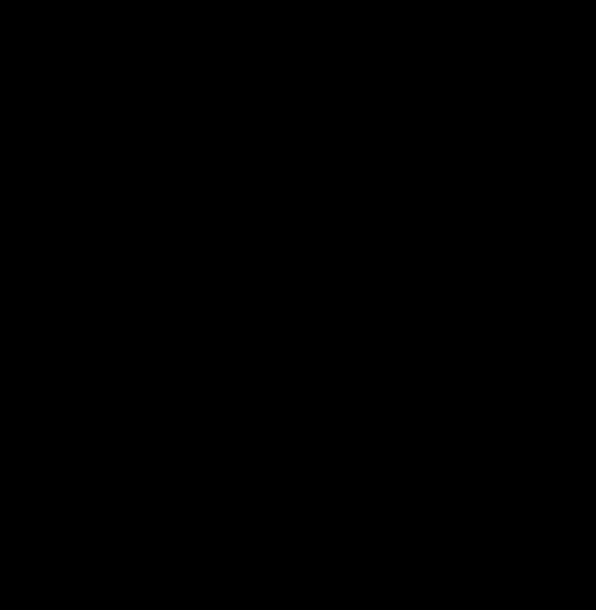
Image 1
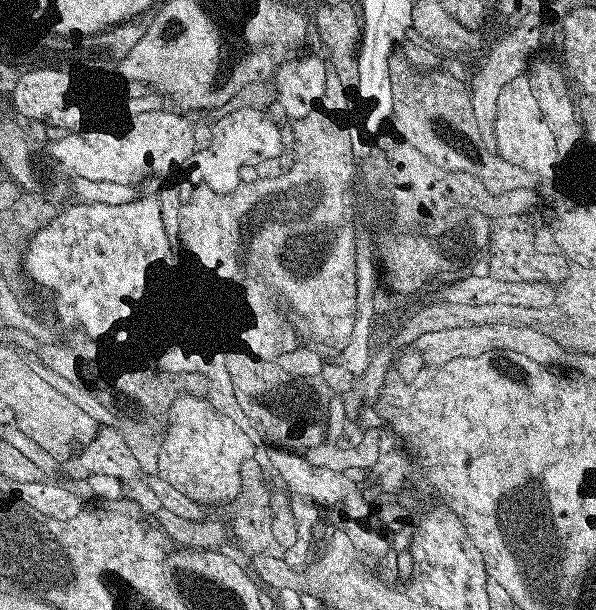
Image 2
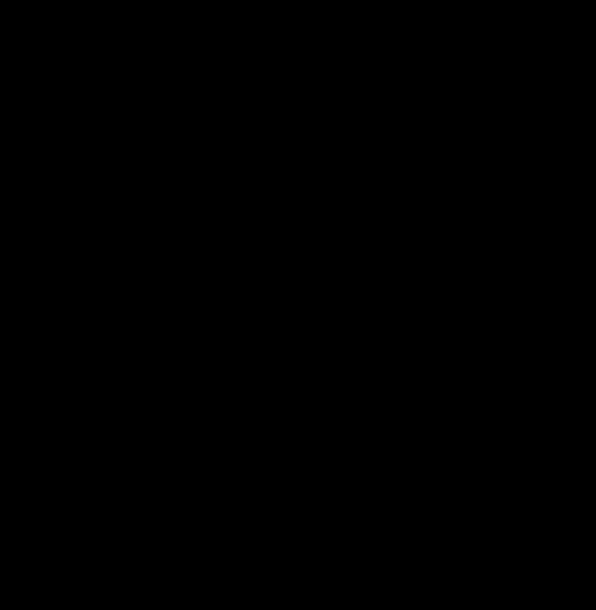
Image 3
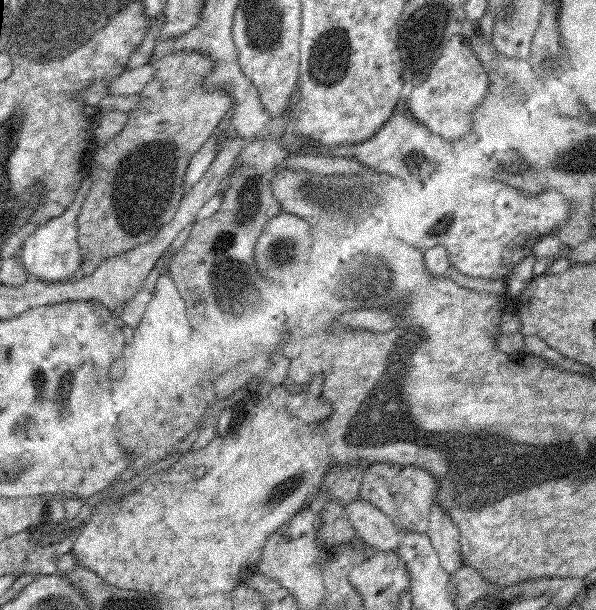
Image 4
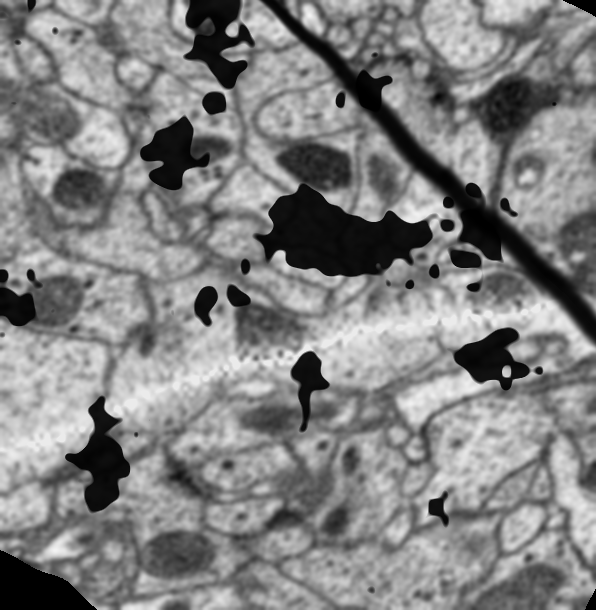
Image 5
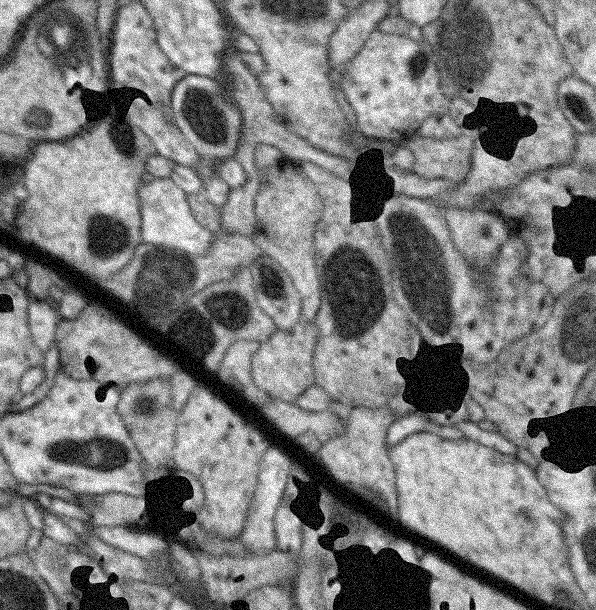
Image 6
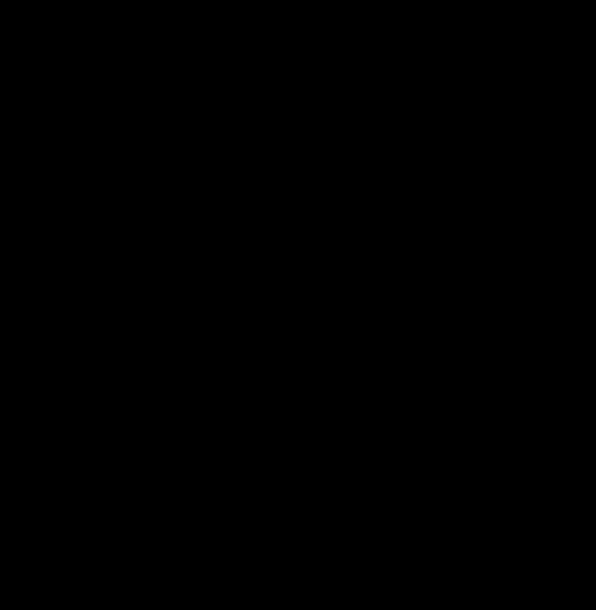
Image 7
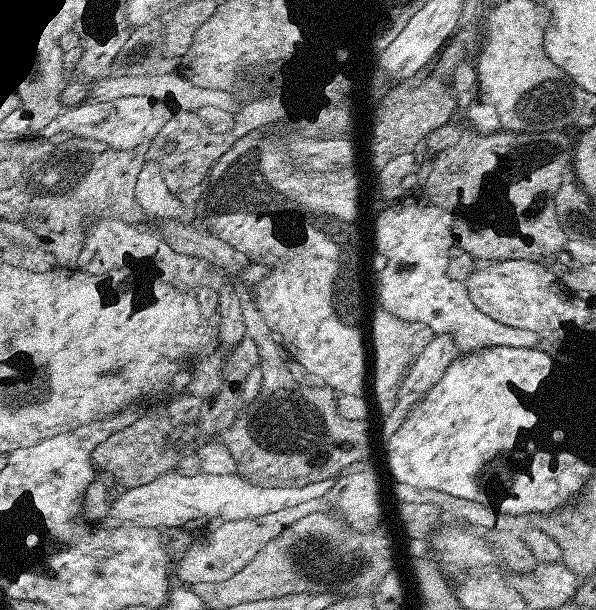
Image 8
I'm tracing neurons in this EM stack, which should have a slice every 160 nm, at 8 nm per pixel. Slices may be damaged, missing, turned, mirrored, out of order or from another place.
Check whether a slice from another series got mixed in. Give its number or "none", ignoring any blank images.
none

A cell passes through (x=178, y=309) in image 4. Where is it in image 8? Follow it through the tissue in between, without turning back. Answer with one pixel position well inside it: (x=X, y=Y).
(x=173, y=500)

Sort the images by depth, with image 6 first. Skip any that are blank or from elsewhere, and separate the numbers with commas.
6, 5, 2, 8, 4

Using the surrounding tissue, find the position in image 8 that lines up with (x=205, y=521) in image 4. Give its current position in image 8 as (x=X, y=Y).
(x=95, y=330)

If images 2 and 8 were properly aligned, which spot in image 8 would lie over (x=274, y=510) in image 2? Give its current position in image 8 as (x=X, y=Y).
(x=231, y=565)

